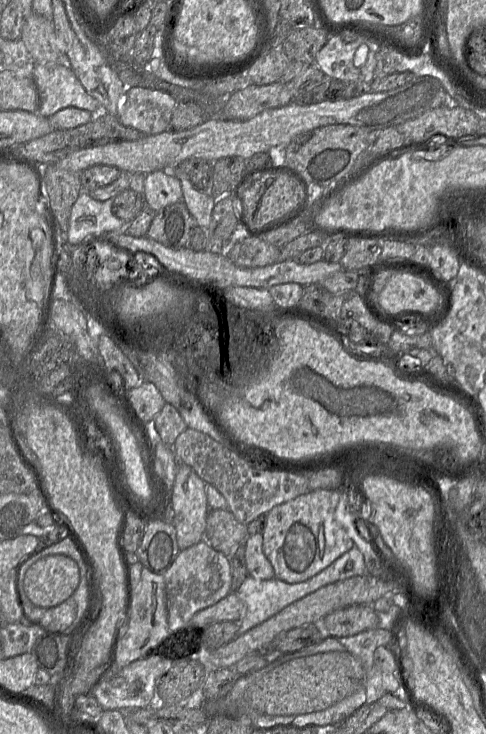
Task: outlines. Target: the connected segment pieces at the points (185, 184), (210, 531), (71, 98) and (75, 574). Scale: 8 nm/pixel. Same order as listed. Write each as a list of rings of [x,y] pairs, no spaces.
[[[177,168],[164,169],[172,172],[180,181],[183,202],[187,210],[193,217],[196,225],[202,229],[208,229],[211,223],[212,211],[216,203],[216,198],[211,194],[205,194],[194,188],[188,176]]]
[[[210,509],[203,540],[216,551],[229,555],[233,546],[249,536],[246,526],[237,521],[229,509]]]
[[[35,63],[33,81],[39,95],[37,112],[43,117],[48,118],[67,107],[86,110],[93,115],[102,112],[99,101],[85,90],[67,64]]]
[[[54,554],[34,562],[25,572],[23,589],[28,600],[40,608],[52,608],[67,600],[80,583],[78,564],[70,557]]]

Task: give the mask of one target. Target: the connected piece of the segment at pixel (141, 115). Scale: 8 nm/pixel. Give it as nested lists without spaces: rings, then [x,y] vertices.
[[[127,87],[124,111],[119,121],[144,136],[160,134],[170,129],[173,111],[178,101],[168,92],[145,87]]]

